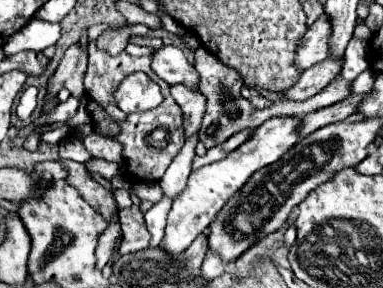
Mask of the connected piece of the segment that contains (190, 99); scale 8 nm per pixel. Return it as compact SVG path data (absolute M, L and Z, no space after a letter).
M184 85L170 87L170 93L182 109L184 135L192 137L194 133L198 133L198 129L202 125L202 117L204 117L204 109L206 109L206 97L202 93L190 93L188 89L184 89Z

